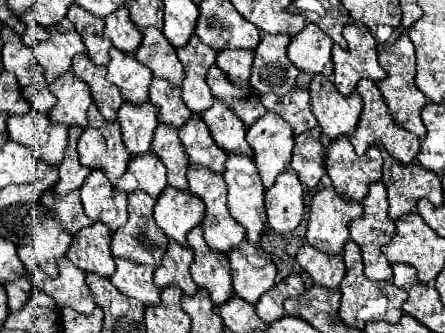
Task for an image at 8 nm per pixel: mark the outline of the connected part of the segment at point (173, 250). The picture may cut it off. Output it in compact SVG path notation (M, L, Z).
M168 240L166 254L162 256L162 264L154 272L154 284L164 288L168 284L176 284L182 288L184 294L198 292L196 282L190 278L190 264L192 264L192 248L178 244L176 240Z

